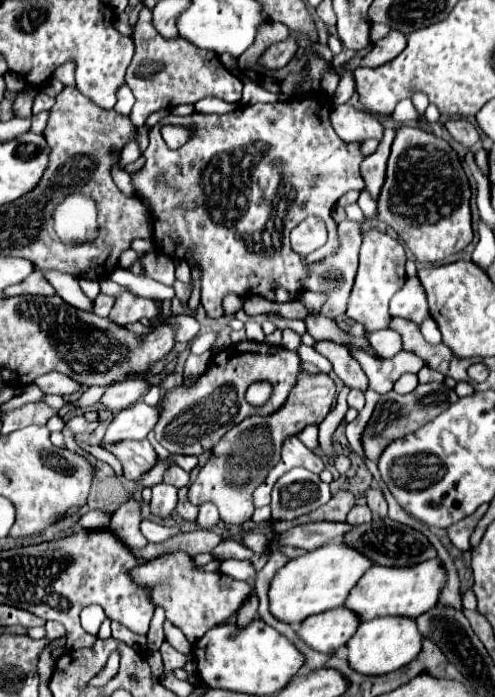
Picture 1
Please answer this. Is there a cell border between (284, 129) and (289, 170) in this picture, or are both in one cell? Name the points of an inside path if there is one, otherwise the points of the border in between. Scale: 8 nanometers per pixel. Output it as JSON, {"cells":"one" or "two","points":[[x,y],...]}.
{"cells":"one","points":[[293,146],[298,161]]}

